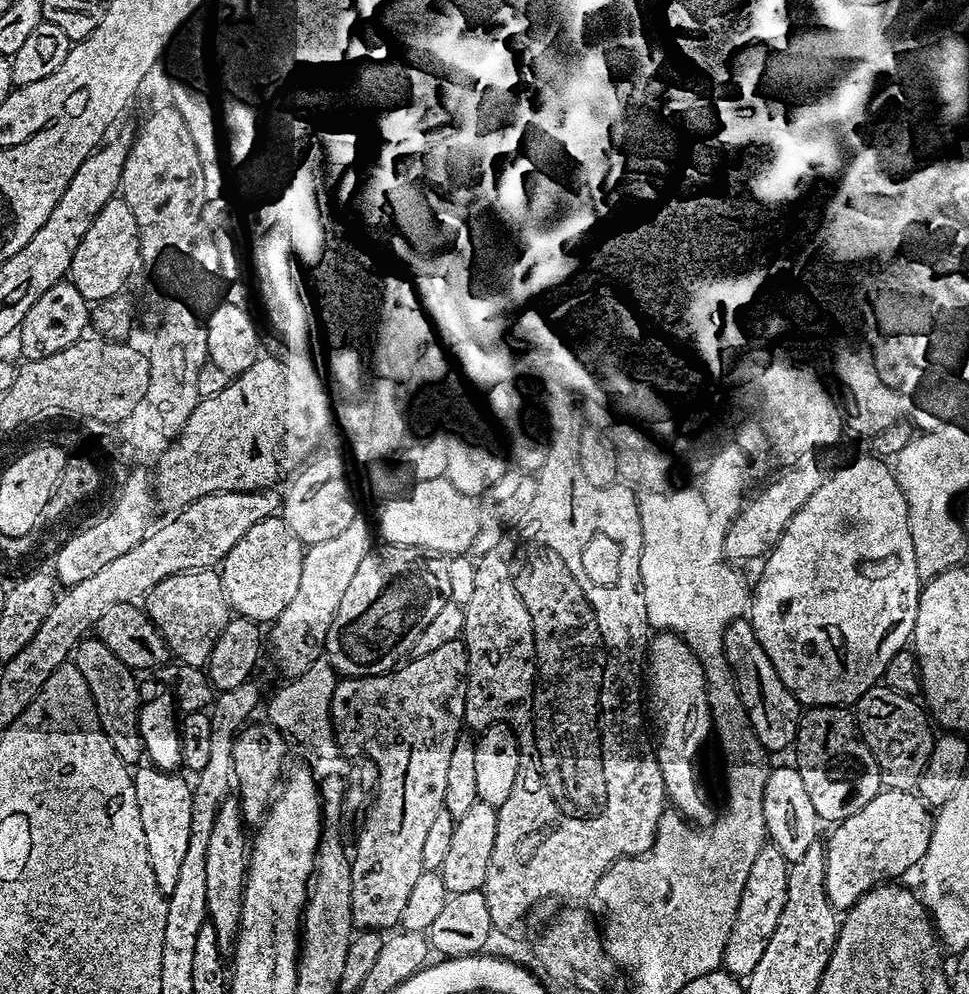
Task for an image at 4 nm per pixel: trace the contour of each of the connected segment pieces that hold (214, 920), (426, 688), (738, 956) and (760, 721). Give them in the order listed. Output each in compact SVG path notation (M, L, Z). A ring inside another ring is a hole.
M229 794L214 818L210 838L206 841L206 920L211 924L217 945L222 950L231 949L240 928L241 897L244 892L244 873L247 871L246 836L244 840L240 824L242 817L239 799Z
M463 639L454 642L446 642L438 650L433 650L431 654L422 654L407 662L401 663L390 672L385 672L383 676L350 676L341 679L333 692L331 718L332 729L337 737L343 736L368 736L367 759L376 764L378 780L376 782L376 795L372 797L371 804L363 813L364 825L360 828L360 833L356 836L356 856L351 857L352 865L352 922L360 930L392 930L400 924L402 910L406 910L406 901L410 898L410 890L414 890L418 878L424 873L422 866L422 849L426 834L430 825L434 823L435 816L444 811L444 795L446 794L446 773L450 754L454 751L457 740L461 739L462 725L464 724L464 707L466 706L466 686L468 681L466 673L468 670L468 651L464 649Z
M771 842L764 843L758 850L758 858L754 858L750 874L742 886L742 898L738 902L738 914L734 914L734 926L726 938L722 968L731 976L749 976L766 951L774 934L774 926L778 926L778 918L782 918L782 909L786 907L789 867L790 861Z
M741 618L729 624L728 633L724 635L724 657L732 670L736 693L740 695L740 705L744 707L744 714L748 717L748 724L752 728L752 733L756 735L756 741L768 754L784 752L787 748L789 751L795 745L796 735L800 729L802 705L796 699L796 695L784 685L782 678L778 678L778 670L774 670L774 662L770 662L766 650L762 650L762 642L758 642L758 634L754 634L751 619Z

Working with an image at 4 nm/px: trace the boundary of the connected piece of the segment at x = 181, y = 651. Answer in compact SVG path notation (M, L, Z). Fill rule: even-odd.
M197 568L194 572L179 572L154 586L148 595L143 597L142 607L147 612L152 625L158 630L158 634L166 642L169 653L179 663L195 668L204 668L210 658L210 650L214 650L214 642L222 634L230 619L228 599L224 593L224 583L220 580L219 571L211 568Z

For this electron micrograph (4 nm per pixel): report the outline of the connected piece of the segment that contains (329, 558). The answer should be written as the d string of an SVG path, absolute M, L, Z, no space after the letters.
M358 514L354 518L354 522L352 522L350 524L350 526L346 526L346 529L342 530L342 532L340 534L338 534L338 536L336 538L330 538L330 540L327 542L320 542L320 543L309 545L305 549L305 554L304 554L304 558L303 558L303 562L302 562L301 582L299 582L297 593L294 594L293 601L291 601L289 603L289 605L286 606L285 610L282 610L282 614L280 614L279 617L276 620L274 620L271 623L271 626L269 627L269 628L271 628L271 630L270 630L270 648L272 650L272 656L276 661L282 662L282 670L286 674L285 677L288 677L289 679L294 679L294 678L302 675L310 667L310 664L312 664L312 662L316 661L318 658L323 657L326 634L330 630L330 624L334 620L334 614L337 613L338 605L340 602L342 602L342 597L344 594L346 594L346 589L348 586L350 586L351 579L354 578L355 571L358 570L359 563L361 563L362 559L364 559L364 557L368 556L368 554L372 550L372 547L373 547L372 532L373 532L373 536L374 536L373 527L371 530L370 524L369 524L367 518L364 517L364 514Z

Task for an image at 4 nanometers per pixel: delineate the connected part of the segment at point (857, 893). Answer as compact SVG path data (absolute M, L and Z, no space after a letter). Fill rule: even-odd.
M884 788L858 814L839 821L824 844L826 898L837 910L853 908L871 888L915 869L930 846L934 816L915 791Z

